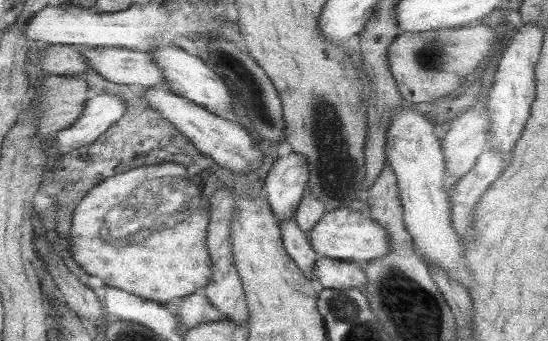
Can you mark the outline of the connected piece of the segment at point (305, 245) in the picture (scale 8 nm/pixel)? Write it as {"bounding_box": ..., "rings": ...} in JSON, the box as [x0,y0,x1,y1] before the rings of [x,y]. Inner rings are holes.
{"bounding_box":[279,217,318,280],"rings":[[[293,217],[282,219],[279,222],[280,236],[283,249],[300,269],[300,272],[313,280],[313,264],[318,255],[309,246],[307,234],[299,229]]]}

